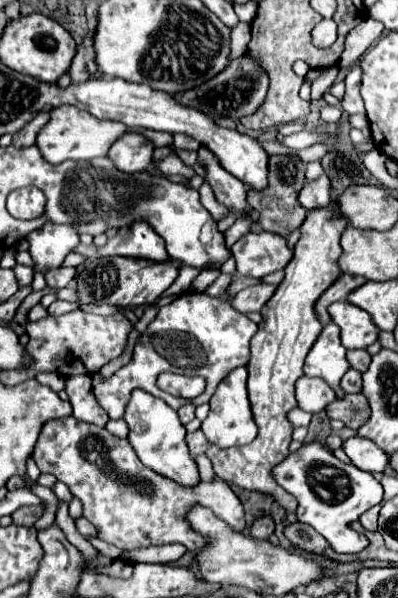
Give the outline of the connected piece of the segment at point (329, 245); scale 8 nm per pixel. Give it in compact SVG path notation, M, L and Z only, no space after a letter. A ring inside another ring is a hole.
M329 202L327 206L307 214L307 218L303 220L299 228L301 238L295 244L293 260L285 268L285 278L279 282L273 298L269 298L267 304L263 306L261 310L263 320L259 324L257 334L251 338L251 360L247 364L247 372L249 372L247 388L249 388L253 416L259 426L257 438L247 446L219 448L219 446L213 446L201 430L187 434L187 446L191 456L207 454L213 462L213 470L217 478L245 490L273 496L279 502L279 506L285 508L287 512L297 510L297 500L291 494L285 494L285 490L281 490L281 486L273 482L271 470L273 466L277 466L289 456L293 424L287 420L287 412L297 406L295 382L303 376L305 356L323 330L315 312L315 302L341 276L341 270L337 266L337 260L341 256L339 240L347 228L347 222L341 216L333 218L337 210L339 210L337 202Z

